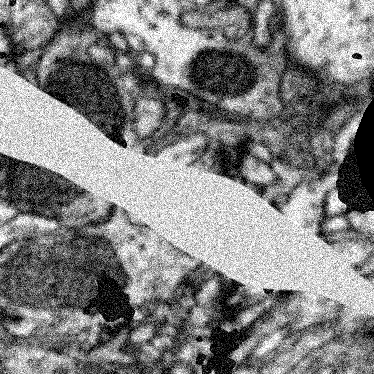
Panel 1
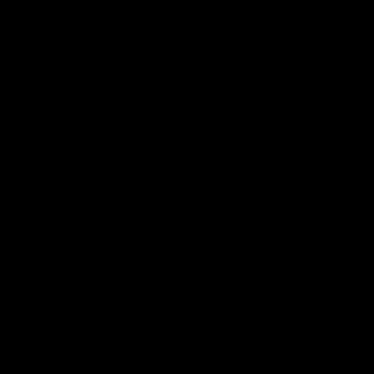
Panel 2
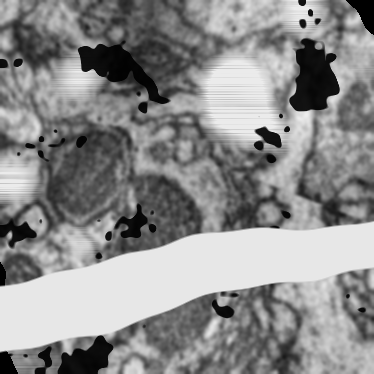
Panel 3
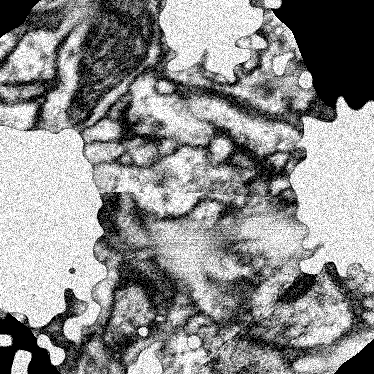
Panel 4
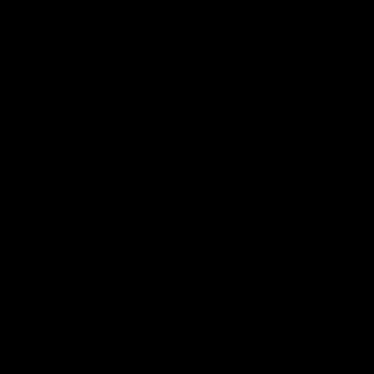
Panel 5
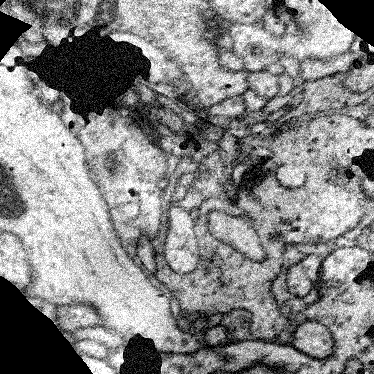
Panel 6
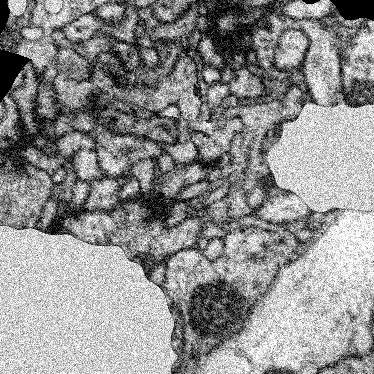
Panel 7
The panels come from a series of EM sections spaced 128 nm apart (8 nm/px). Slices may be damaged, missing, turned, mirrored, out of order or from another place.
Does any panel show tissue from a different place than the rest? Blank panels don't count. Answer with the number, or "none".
4

